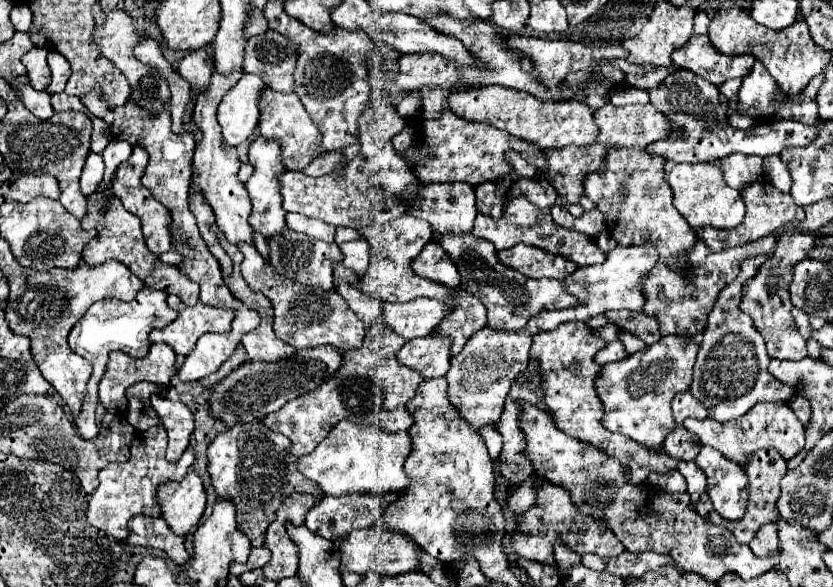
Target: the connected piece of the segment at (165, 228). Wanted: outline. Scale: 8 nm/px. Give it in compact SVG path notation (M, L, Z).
M135 145L135 147L133 147L133 155L131 155L125 163L119 165L119 169L117 169L115 177L113 177L113 191L115 191L115 195L117 195L119 199L123 199L125 209L131 211L133 215L137 215L137 217L141 219L147 247L149 247L153 253L163 255L165 251L171 249L171 233L169 233L171 213L169 213L169 209L167 209L163 203L159 203L159 201L151 195L151 191L147 191L147 187L141 185L141 175L143 175L143 171L145 171L145 167L147 167L147 161L149 161L147 153Z

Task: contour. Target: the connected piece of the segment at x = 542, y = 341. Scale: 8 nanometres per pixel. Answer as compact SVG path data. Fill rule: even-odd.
M567 321L547 333L537 333L531 345L531 361L535 361L541 373L541 391L547 411L555 427L595 449L605 451L611 459L617 459L625 467L627 481L643 483L649 473L673 473L677 471L679 459L673 459L667 451L647 449L641 443L631 441L631 437L623 437L619 433L611 433L603 429L603 405L599 405L599 397L595 393L593 381L601 369L601 365L593 363L593 355L605 345L605 341L593 337L591 329L583 321Z

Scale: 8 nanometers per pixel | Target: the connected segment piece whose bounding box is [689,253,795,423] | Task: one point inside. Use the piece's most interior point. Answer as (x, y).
(730, 375)

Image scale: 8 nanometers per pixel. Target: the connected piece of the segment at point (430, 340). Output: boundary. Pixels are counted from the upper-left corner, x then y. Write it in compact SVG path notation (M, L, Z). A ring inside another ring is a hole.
M433 335L407 341L397 353L397 361L409 369L415 369L423 379L445 377L449 371L449 341Z

